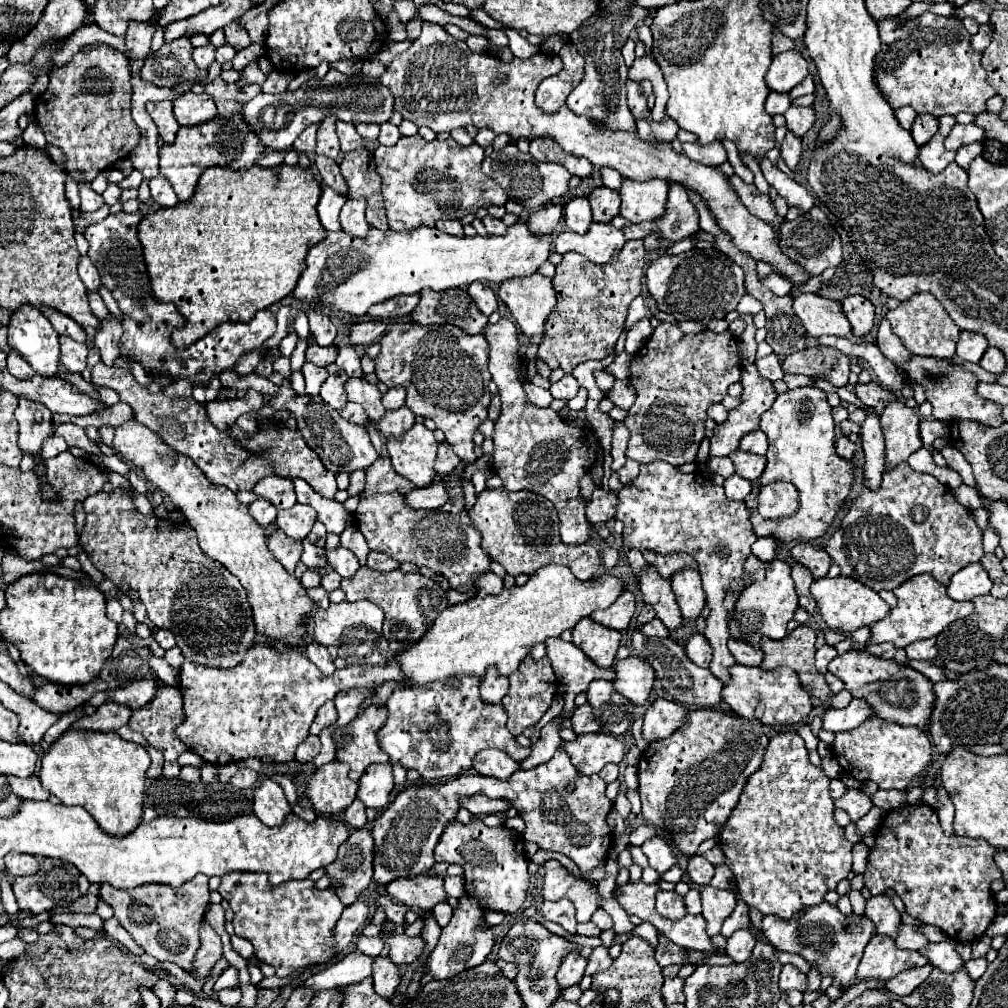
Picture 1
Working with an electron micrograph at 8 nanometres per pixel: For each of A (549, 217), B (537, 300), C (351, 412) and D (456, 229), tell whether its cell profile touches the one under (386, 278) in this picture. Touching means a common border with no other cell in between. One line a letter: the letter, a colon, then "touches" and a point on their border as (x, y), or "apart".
A: touches (533, 235)
B: touches (518, 277)
C: apart
D: touches (448, 233)

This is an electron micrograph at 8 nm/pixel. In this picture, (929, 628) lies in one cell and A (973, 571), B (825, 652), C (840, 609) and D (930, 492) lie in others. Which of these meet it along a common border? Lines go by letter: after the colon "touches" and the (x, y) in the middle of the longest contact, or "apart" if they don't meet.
A: touches (954, 599)
B: apart
C: touches (880, 619)
D: touches (922, 573)

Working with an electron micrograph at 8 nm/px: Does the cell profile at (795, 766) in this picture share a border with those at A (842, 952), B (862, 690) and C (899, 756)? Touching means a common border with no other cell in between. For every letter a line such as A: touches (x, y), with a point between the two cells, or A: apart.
A: touches (794, 913)
B: apart
C: apart

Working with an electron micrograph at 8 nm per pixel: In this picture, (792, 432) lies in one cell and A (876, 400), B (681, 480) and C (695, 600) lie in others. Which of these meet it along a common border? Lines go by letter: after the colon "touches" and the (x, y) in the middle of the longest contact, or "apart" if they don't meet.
A: apart
B: touches (750, 518)
C: apart

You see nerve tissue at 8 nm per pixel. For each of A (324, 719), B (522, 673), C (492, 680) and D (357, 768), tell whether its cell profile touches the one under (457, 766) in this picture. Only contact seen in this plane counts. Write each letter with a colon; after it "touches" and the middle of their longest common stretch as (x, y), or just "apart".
A: apart
B: touches (506, 721)
C: touches (482, 699)
D: touches (377, 738)

